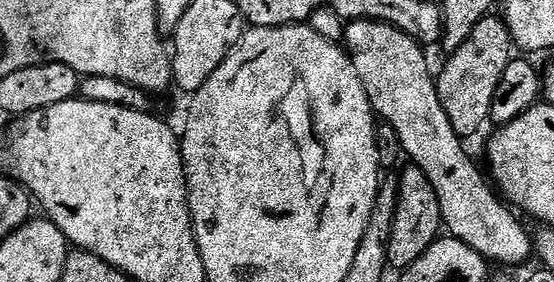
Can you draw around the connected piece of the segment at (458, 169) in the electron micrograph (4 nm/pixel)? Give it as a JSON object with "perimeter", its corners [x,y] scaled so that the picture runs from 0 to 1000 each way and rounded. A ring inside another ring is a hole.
{"perimeter":[[[635,67],[625,85],[617,149],[632,206],[634,238],[652,287],[659,330],[670,362],[670,390],[686,426],[706,447],[709,475],[720,489],[727,535],[740,574],[767,613],[774,656],[785,688],[792,730],[794,794],[812,844],[829,848],[847,869],[881,929],[908,940],[937,940],[962,897],[960,837],[944,812],[935,777],[926,762],[924,738],[895,684],[883,645],[881,624],[865,610],[865,592],[843,553],[836,525],[838,496],[821,475],[803,415],[803,394],[792,358],[792,316],[782,277],[782,252],[771,241],[771,209],[764,199],[765,170],[731,113],[700,82],[682,82],[677,67]]]}

